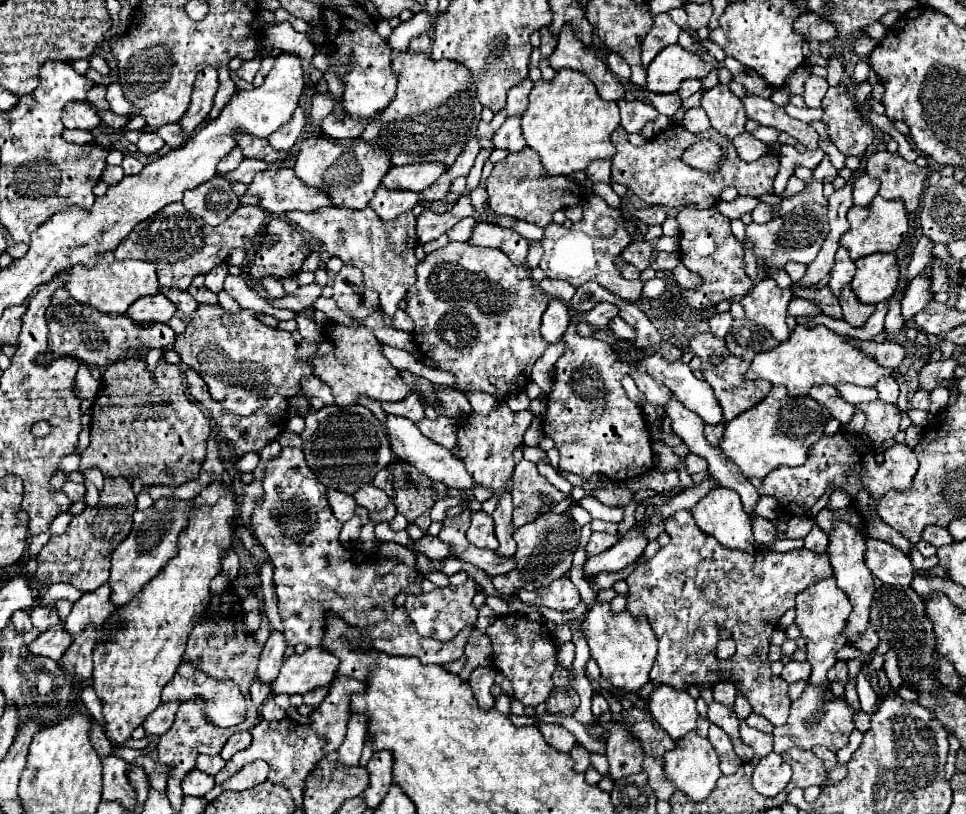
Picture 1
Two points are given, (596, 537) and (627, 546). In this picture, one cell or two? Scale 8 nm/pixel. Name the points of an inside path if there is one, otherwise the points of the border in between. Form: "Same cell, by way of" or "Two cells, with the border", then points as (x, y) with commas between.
Two cells, with the border (587, 557), (602, 554), (605, 550), (609, 550), (609, 548), (612, 548), (619, 542), (620, 537)

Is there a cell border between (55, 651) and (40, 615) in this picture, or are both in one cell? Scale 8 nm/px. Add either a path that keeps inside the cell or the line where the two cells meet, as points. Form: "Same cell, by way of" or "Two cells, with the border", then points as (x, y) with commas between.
Two cells, with the border (40, 633), (46, 632), (47, 630), (49, 630), (49, 628), (51, 628), (51, 626), (57, 625), (60, 621)

